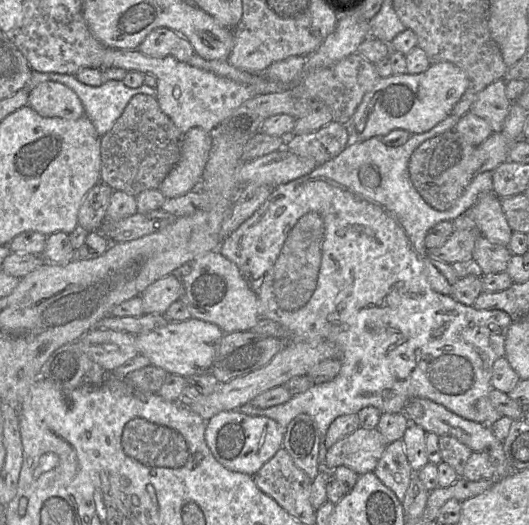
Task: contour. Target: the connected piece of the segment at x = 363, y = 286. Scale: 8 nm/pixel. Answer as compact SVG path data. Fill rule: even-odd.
M450 114L430 130L420 134L412 134L406 143L397 147L387 146L383 143L381 137L371 137L364 141L351 141L338 156L318 166L310 173L274 187L269 197L255 213L227 238L223 239L218 248L225 257L237 265L242 276L257 295L260 318L272 319L286 327L290 341L327 340L334 343L339 349L338 359L341 362L341 368L332 380L324 383L315 383L307 391L292 396L290 400L283 404L268 408L258 408L249 402L237 409L248 415L270 417L284 429L297 415L302 413L310 415L319 429L318 458L320 471L324 469L323 466L327 454L325 438L331 423L338 416L358 413L367 406L374 406L381 413L402 413L405 403L411 398L418 397L429 399L462 418L481 424L489 425L501 417L501 414L492 405L489 394L493 389L491 385L493 363L496 359L505 357L505 340L508 327L512 322L511 317L502 310L480 310L472 305L466 306L455 300L451 295L444 295L434 291L425 273L425 260L428 257L425 237L428 231L437 223L452 221L468 208L473 207L481 194L494 192L493 171L485 171L476 175L449 210L438 211L432 208L416 190L411 182L408 168L411 154L421 143L447 130L454 129L460 118ZM471 322L475 324L473 328L469 327Z

